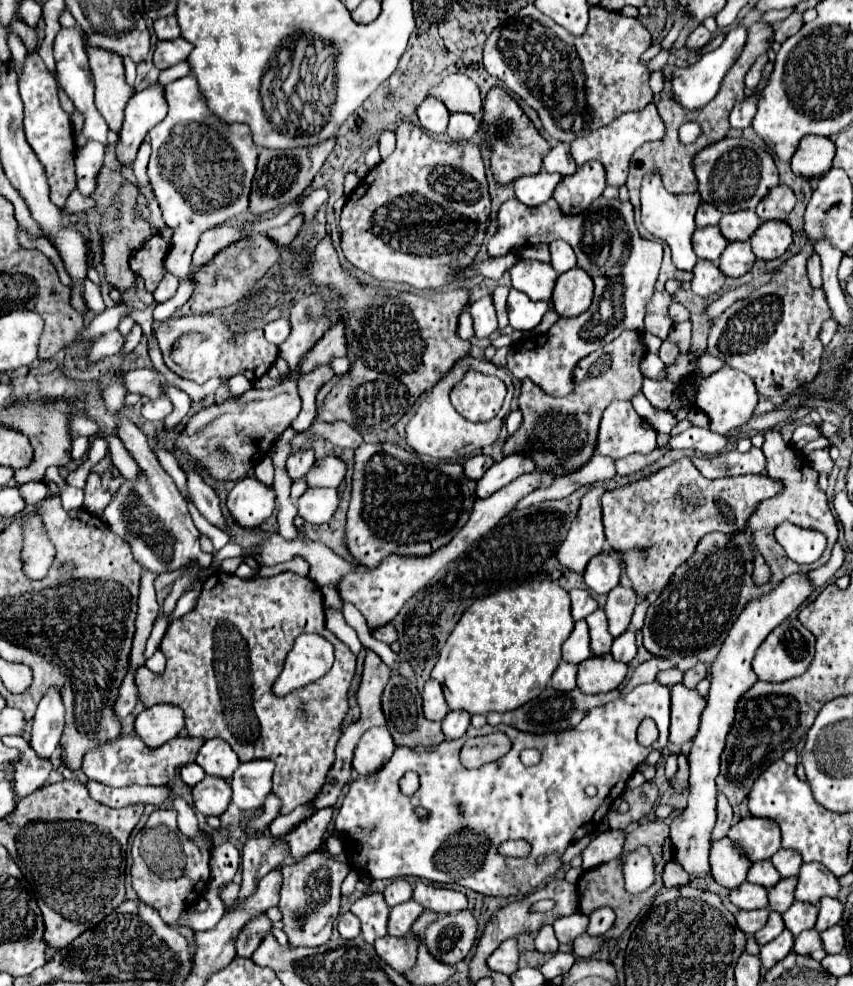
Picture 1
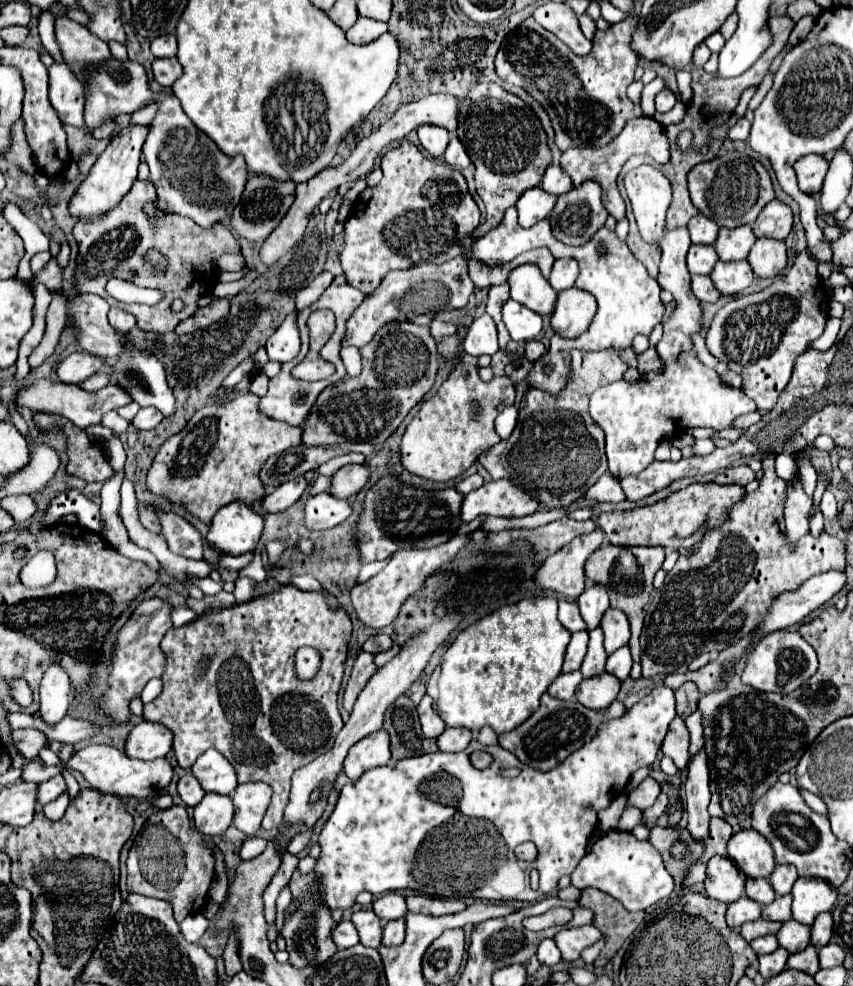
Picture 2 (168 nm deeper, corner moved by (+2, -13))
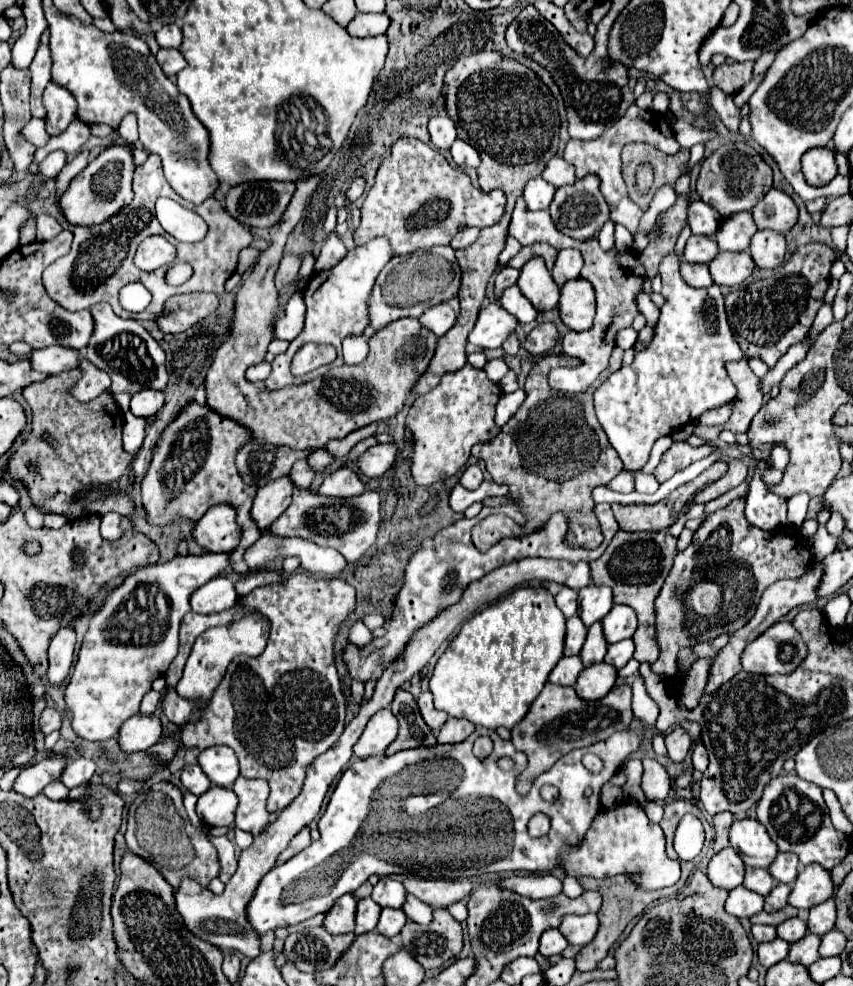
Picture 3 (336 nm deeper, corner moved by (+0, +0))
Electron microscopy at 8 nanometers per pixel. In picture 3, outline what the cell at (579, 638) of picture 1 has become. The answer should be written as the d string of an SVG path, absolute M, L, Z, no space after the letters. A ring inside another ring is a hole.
M572 616L566 620L566 644L564 644L564 656L574 656L580 652L586 638L586 626L578 616Z

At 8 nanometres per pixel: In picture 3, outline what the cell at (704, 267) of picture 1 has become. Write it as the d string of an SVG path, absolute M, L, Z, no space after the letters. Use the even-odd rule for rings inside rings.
M682 262L680 264L680 276L684 280L688 280L690 286L696 286L696 288L702 288L702 286L710 286L712 284L712 278L710 278L710 272L708 272L708 266L706 264Z

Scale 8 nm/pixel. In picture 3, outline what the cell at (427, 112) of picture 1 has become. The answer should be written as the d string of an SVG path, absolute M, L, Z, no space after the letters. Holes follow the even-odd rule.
M440 114L440 116L430 118L428 132L430 132L432 144L436 148L440 148L440 150L450 150L450 146L456 140L456 126L454 126L452 118L446 116L446 114Z

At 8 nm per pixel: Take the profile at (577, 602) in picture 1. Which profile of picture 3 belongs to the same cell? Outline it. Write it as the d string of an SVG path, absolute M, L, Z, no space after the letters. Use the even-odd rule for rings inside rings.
M564 586L564 588L556 594L556 604L558 604L558 608L562 610L562 614L564 614L566 618L576 616L576 612L578 612L578 592Z

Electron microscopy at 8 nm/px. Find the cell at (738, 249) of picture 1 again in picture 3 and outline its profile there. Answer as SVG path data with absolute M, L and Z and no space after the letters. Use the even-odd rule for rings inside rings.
M720 252L710 264L710 276L720 286L740 286L756 268L748 252Z

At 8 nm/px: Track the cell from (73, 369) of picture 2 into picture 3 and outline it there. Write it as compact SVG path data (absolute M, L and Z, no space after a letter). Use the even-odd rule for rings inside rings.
M48 346L34 350L30 356L30 364L36 372L44 374L60 374L78 366L78 352L62 346Z

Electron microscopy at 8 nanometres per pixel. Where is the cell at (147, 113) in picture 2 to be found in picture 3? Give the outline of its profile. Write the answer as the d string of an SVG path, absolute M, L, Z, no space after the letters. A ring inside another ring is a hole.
M128 114L128 116L122 120L120 132L122 132L122 136L124 136L128 142L132 142L132 144L138 140L138 130L136 130L136 118L134 118L134 114L132 114L132 116Z

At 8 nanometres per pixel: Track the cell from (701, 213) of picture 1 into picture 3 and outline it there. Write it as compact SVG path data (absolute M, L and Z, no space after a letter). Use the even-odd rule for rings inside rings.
M702 200L692 202L688 208L688 222L692 228L692 234L702 234L702 236L714 236L716 230L720 228L722 216Z

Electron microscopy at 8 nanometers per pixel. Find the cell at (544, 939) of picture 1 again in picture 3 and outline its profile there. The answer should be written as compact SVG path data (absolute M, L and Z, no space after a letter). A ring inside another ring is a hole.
M548 930L540 938L540 950L538 952L544 958L548 958L552 954L562 954L566 950L566 946L568 946L568 940L560 934L560 930Z

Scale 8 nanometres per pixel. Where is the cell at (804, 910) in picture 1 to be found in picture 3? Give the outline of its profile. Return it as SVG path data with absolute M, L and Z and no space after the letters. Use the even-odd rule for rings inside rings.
M790 918L776 928L776 934L778 934L778 938L786 940L788 944L798 942L806 934L806 922L800 918Z

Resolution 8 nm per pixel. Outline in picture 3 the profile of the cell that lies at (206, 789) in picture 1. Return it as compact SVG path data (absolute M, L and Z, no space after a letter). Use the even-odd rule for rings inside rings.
M210 786L210 790L198 798L196 814L208 826L230 826L234 822L236 804L238 798L230 788Z

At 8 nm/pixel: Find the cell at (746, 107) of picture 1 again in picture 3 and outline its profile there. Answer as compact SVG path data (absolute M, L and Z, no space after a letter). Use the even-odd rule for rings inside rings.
M718 88L712 90L712 108L718 112L720 120L724 122L724 126L730 132L738 132L738 124L740 124L740 110L734 106L732 96L720 92Z

